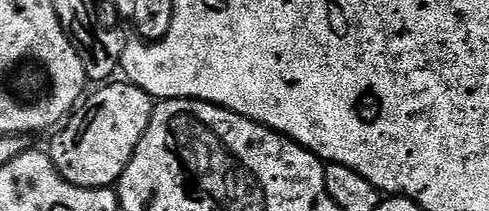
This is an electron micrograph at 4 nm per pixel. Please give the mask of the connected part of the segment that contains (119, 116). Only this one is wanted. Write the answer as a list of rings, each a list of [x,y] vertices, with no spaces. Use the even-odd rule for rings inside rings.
[[[110,81],[99,86],[95,90],[98,92],[94,96],[91,94],[65,120],[64,126],[57,132],[59,135],[48,146],[54,168],[60,173],[60,177],[64,177],[64,181],[72,185],[84,189],[113,188],[124,173],[128,161],[132,161],[136,145],[140,145],[140,137],[144,137],[152,121],[155,100],[135,83],[118,82]]]

